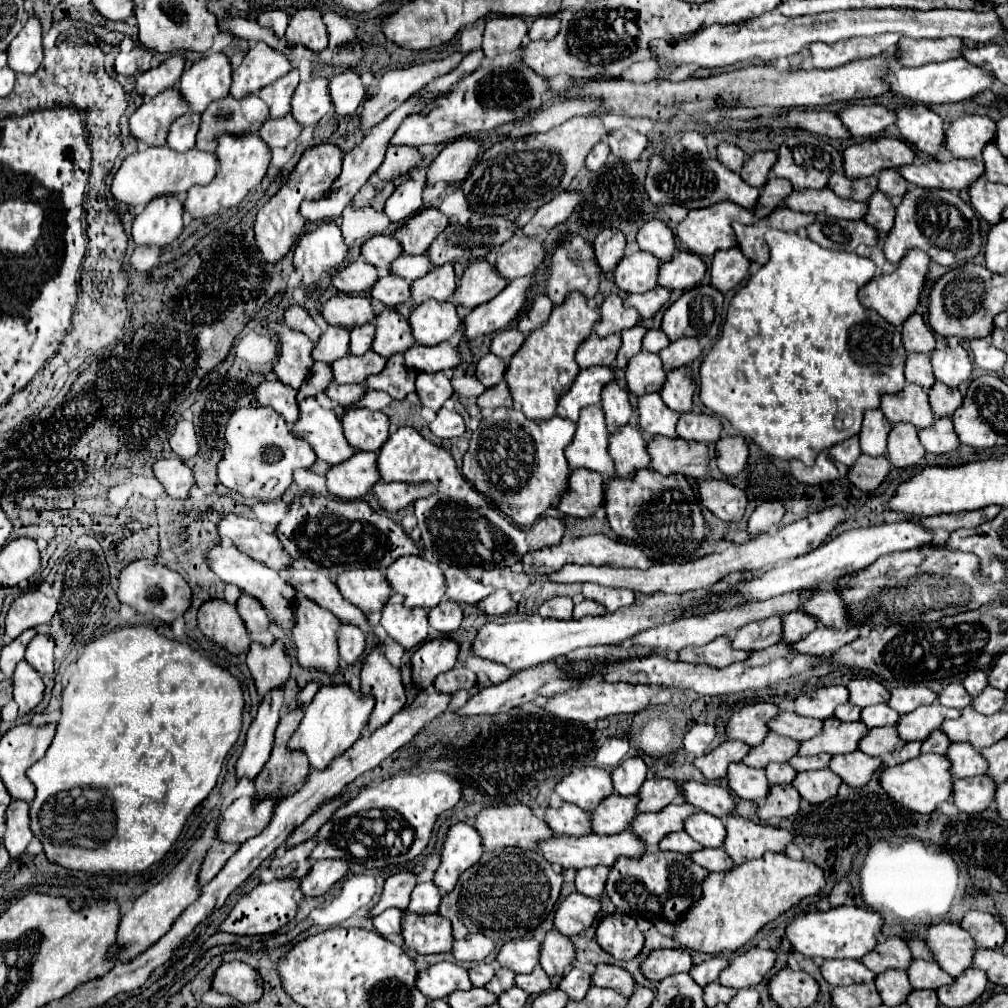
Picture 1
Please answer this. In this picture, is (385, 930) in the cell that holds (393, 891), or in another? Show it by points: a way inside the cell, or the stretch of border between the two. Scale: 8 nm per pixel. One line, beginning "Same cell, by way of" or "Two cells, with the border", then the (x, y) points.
Two cells, with the border (373, 917), (379, 916), (380, 914), (382, 914), (382, 912), (385, 912), (387, 909), (390, 908), (402, 909), (406, 911)

